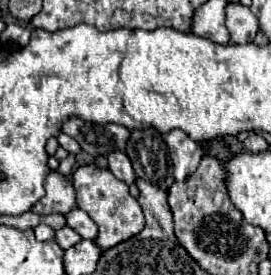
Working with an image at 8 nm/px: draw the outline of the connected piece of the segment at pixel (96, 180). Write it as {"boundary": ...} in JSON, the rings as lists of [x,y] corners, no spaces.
{"boundary":[[[85,164],[72,174],[72,182],[75,192],[77,192],[77,206],[81,210],[85,210],[99,228],[95,244],[101,250],[107,250],[123,240],[129,240],[131,236],[135,236],[137,232],[143,230],[145,218],[143,218],[139,202],[129,194],[129,186],[125,182],[117,180],[111,174],[111,170],[99,168],[95,164]]]}

